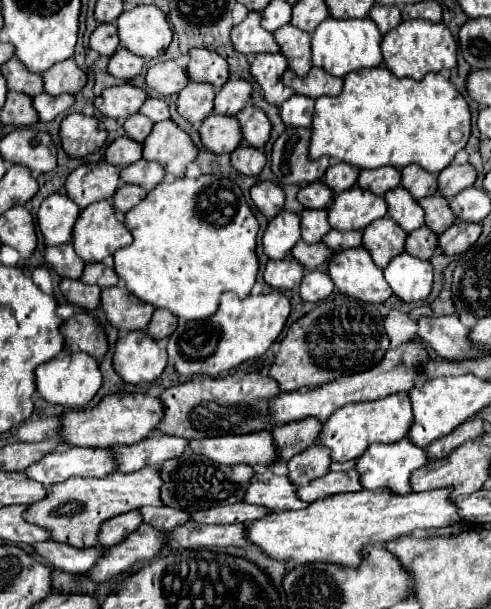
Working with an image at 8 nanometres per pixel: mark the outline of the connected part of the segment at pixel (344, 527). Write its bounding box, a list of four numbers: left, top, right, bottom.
[248,488,460,568]

